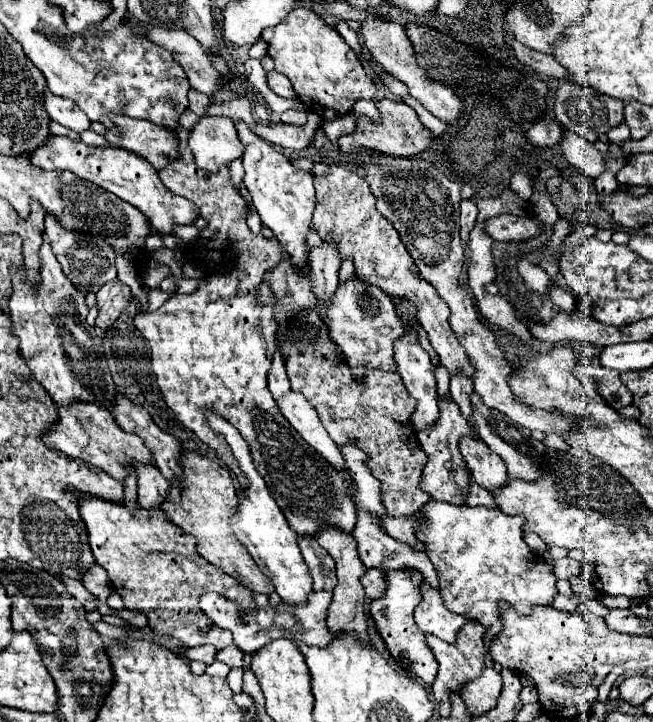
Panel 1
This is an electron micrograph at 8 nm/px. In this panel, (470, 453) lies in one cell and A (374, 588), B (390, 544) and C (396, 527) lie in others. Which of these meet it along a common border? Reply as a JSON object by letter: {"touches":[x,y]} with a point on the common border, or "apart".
{"A":"apart","B":"apart","C":"apart"}

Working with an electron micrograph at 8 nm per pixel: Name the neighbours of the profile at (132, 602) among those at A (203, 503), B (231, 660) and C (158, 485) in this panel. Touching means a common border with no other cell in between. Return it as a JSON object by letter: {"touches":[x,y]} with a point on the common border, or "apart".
{"A":{"touches":[201,554]},"B":{"touches":[224,648]},"C":{"touches":[150,509]}}

